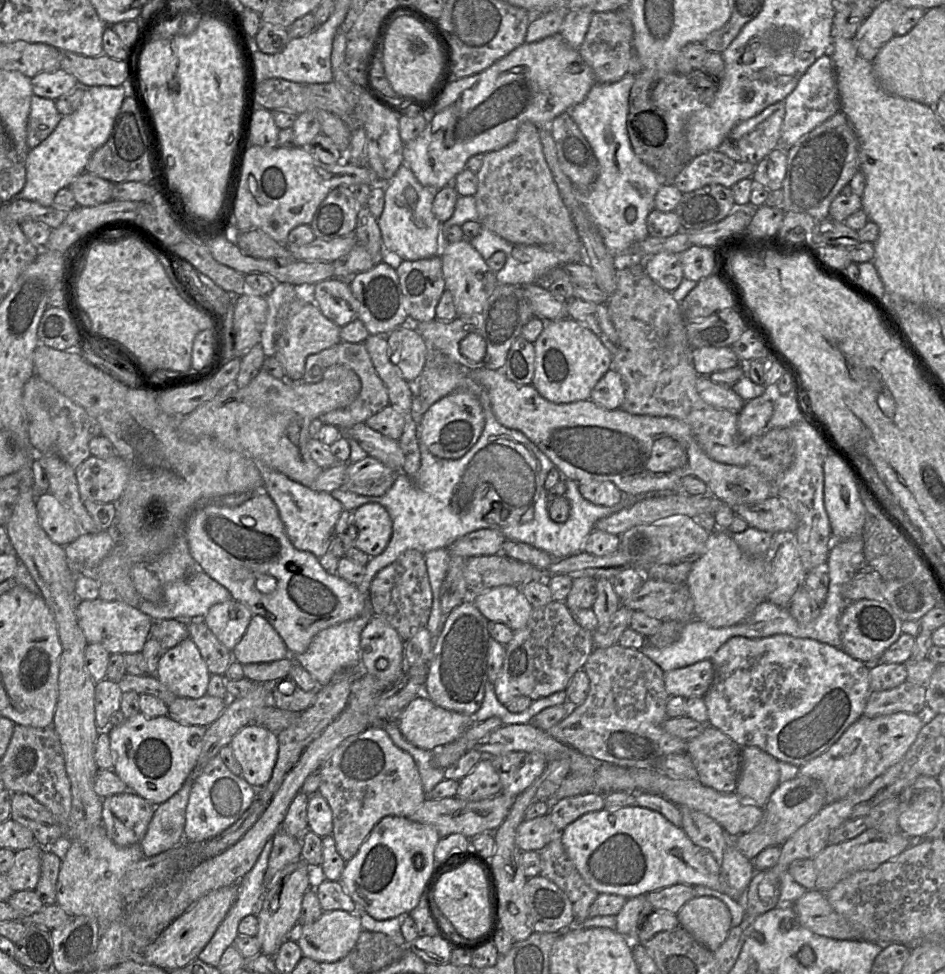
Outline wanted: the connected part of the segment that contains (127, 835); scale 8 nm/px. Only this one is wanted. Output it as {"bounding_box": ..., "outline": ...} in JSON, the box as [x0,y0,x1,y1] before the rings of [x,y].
{"bounding_box":[102,791,155,846],"outline":[[[132,791],[102,799],[102,824],[108,837],[119,846],[139,844],[145,836],[155,805]]]}

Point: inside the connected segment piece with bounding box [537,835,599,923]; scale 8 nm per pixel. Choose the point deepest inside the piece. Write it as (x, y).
(557, 866)

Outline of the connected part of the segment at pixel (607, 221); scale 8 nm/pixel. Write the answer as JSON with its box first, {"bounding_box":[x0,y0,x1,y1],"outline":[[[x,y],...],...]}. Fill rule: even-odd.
{"bounding_box":[569,73,664,265],"outline":[[[627,73],[614,83],[595,83],[586,98],[569,111],[572,119],[588,141],[599,164],[599,174],[588,189],[575,187],[575,196],[585,208],[603,242],[619,265],[629,265],[629,249],[649,236],[647,217],[655,209],[655,196],[664,184],[655,171],[634,153],[626,129],[629,95],[635,74]],[[628,207],[636,209],[632,222],[625,218]]]}

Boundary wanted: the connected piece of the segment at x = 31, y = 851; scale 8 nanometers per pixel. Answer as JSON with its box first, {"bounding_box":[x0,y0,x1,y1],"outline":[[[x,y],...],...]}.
{"bounding_box":[7,844,45,892],"outline":[[[34,844],[15,852],[12,868],[7,872],[10,887],[14,892],[34,890],[41,873],[41,856],[45,848]]]}

